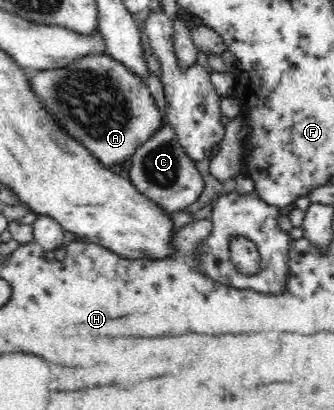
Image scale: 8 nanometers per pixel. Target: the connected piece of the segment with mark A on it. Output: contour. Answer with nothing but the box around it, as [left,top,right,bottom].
[26,54,161,168]

